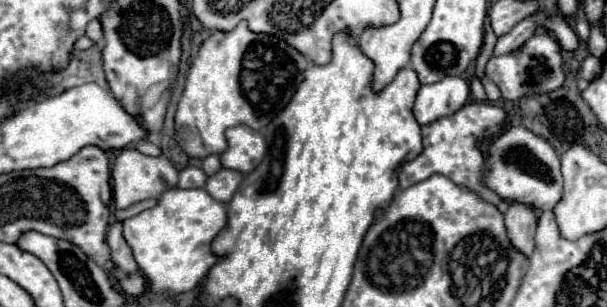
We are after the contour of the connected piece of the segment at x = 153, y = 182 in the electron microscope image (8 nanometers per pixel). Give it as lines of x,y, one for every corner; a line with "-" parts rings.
125,148
113,166
113,198
117,208
127,208
135,202
147,200
147,198
159,198
163,194
163,190
167,188
175,188
177,180
179,180
179,172
173,166
173,162
167,156
145,156
141,152
137,152
135,148

